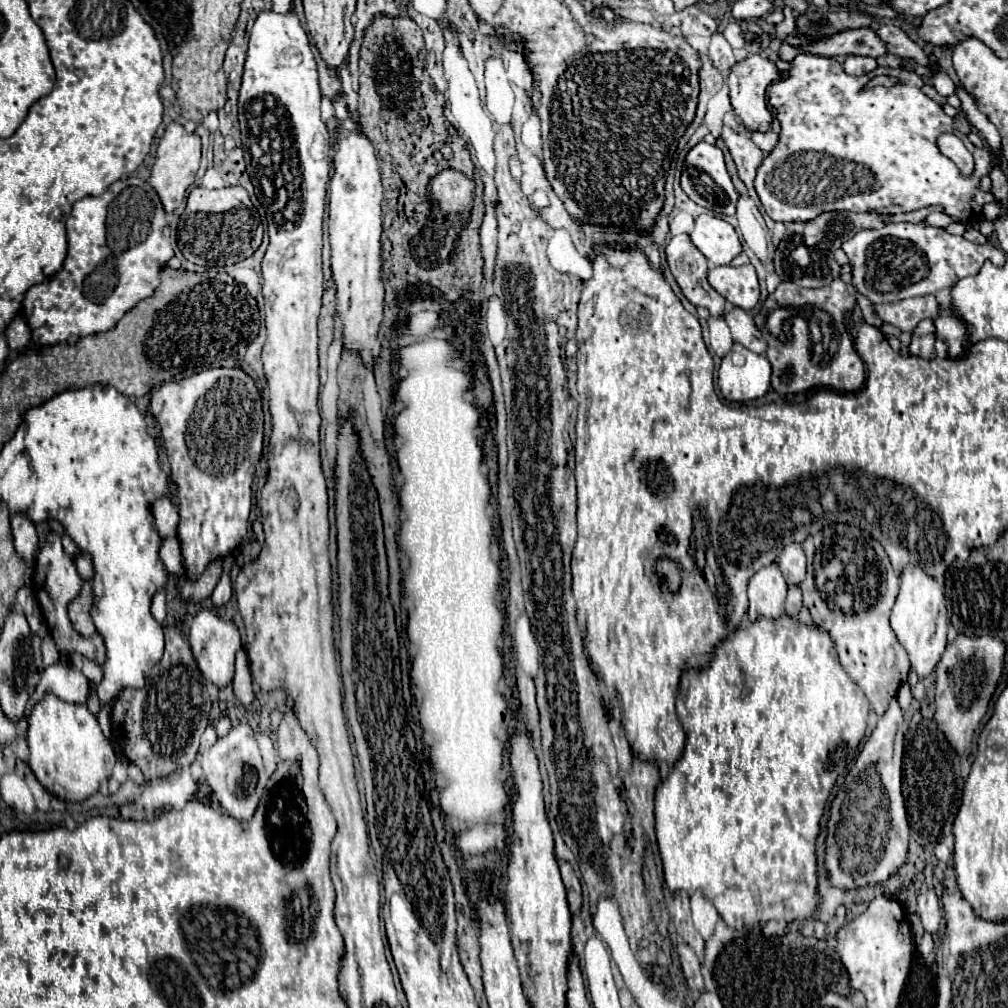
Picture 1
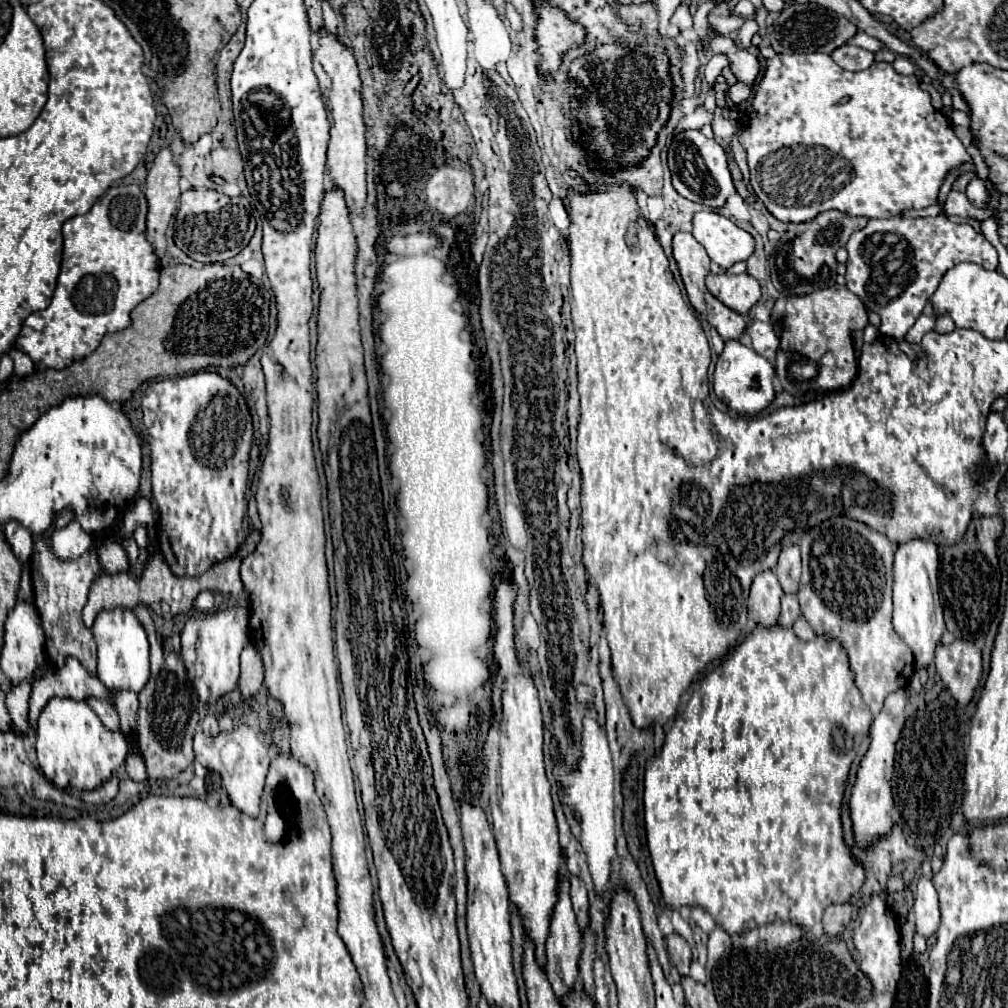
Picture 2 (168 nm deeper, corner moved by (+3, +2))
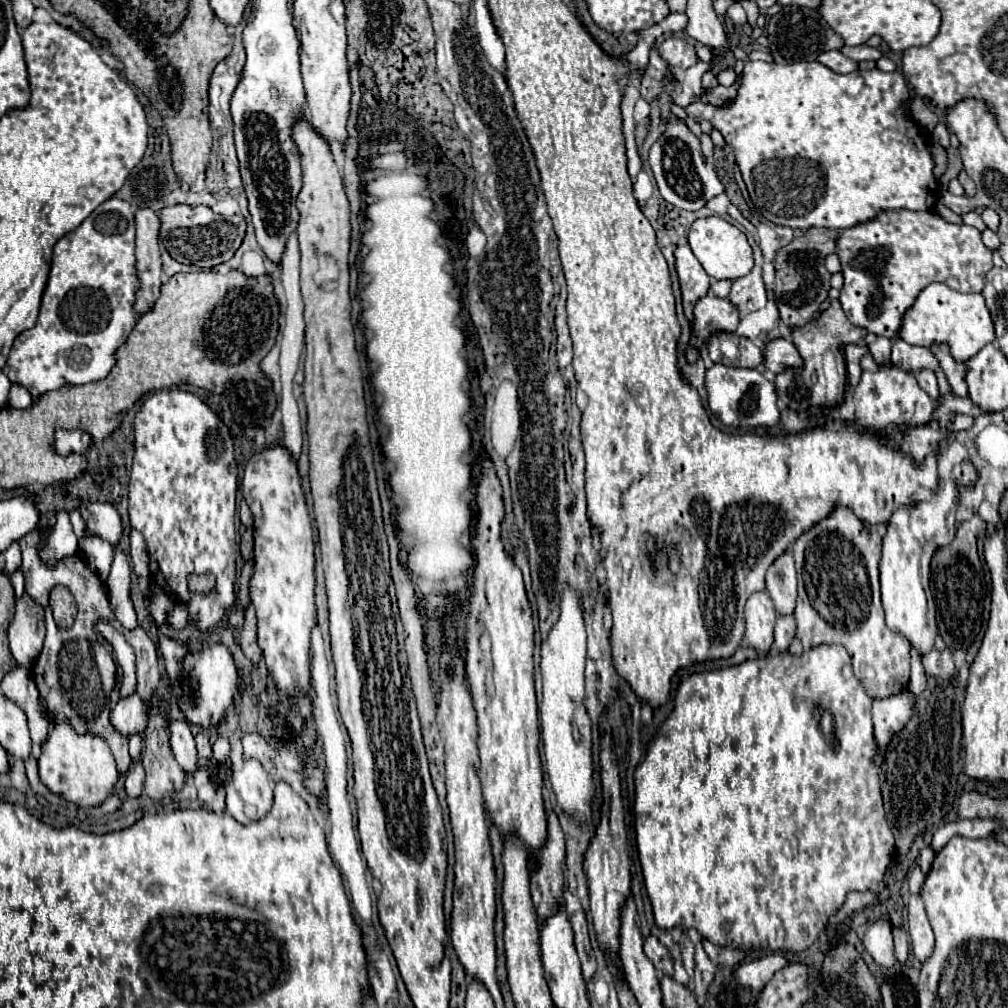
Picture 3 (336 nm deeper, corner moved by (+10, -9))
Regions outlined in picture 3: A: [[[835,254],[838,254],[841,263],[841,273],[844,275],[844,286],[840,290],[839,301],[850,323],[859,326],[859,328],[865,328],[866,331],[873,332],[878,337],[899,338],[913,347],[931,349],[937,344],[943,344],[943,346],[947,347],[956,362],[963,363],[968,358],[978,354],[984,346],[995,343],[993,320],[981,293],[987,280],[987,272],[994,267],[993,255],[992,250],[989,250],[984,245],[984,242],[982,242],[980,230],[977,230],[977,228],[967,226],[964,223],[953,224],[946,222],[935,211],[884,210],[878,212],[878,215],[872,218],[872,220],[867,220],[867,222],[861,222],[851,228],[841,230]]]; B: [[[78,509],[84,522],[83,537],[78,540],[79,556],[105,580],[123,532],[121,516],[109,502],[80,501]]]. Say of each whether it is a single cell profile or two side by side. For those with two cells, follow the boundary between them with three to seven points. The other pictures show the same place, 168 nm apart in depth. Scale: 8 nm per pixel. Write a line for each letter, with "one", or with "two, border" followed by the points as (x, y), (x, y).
A: two, border (980, 293), (957, 291), (940, 281), (929, 283), (903, 313), (897, 337)
B: two, border (83, 537), (98, 536), (115, 546)

